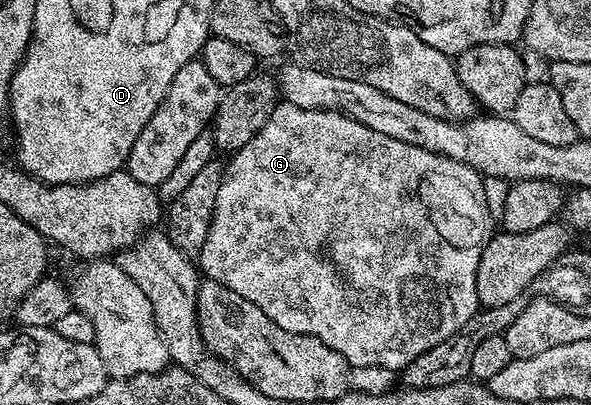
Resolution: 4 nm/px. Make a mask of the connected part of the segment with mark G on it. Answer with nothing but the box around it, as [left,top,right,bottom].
[198,102,494,370]

